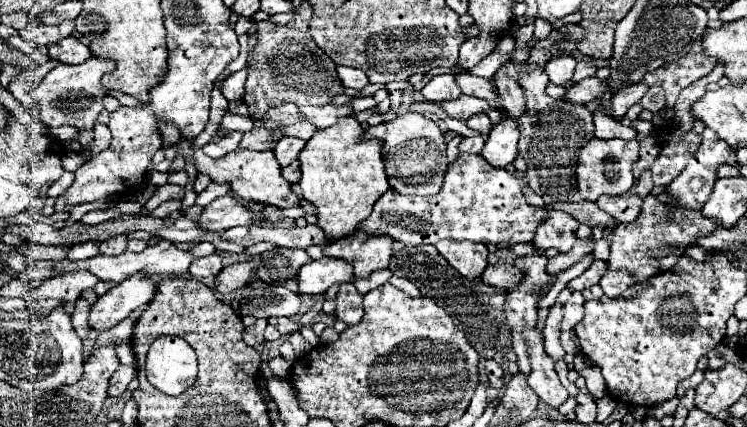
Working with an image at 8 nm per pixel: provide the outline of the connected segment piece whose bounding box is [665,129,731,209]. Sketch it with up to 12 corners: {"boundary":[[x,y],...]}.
{"boundary":[[703,131],[703,143],[665,189],[669,207],[701,209],[731,147]]}

